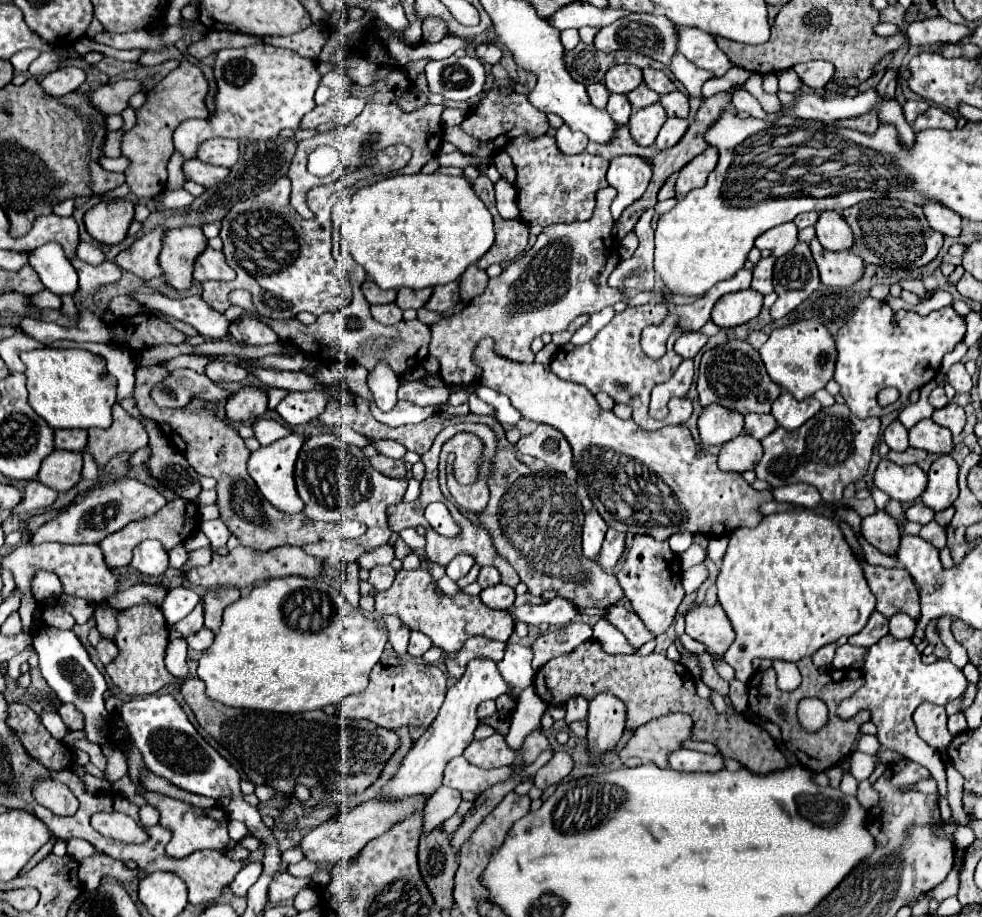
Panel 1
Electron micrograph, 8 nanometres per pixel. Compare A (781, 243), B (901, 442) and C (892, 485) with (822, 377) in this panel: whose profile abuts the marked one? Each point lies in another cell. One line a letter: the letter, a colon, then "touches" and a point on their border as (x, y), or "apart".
A: apart
B: apart
C: apart

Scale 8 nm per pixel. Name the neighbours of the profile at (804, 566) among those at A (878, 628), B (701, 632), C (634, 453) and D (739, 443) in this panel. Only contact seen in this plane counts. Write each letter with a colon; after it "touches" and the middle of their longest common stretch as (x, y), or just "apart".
A: touches (863, 626)
B: touches (731, 626)
C: touches (747, 526)
D: apart

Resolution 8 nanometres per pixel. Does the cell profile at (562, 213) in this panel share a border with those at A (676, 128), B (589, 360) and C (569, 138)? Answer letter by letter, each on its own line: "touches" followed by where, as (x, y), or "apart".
A: apart
B: apart
C: touches (563, 152)

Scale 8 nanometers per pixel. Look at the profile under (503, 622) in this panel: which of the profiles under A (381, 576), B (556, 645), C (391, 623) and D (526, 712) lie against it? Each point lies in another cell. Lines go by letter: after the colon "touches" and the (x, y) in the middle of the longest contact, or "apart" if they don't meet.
A: touches (390, 585)
B: apart
C: touches (398, 618)
D: apart

